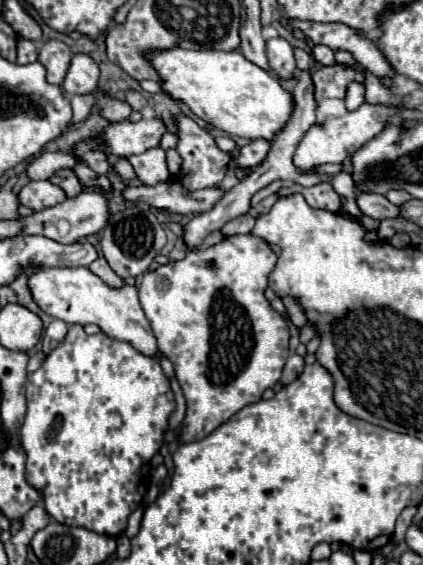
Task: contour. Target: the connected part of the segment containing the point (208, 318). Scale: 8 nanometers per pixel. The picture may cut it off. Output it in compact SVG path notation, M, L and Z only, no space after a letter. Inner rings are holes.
M235 235L225 241L187 253L185 259L161 265L143 275L139 299L157 337L161 353L175 365L177 381L187 395L187 415L183 419L181 441L197 441L223 425L241 407L261 399L263 391L273 387L283 373L289 357L289 327L287 321L271 309L265 299L267 277L273 271L277 255L263 239L253 235Z

